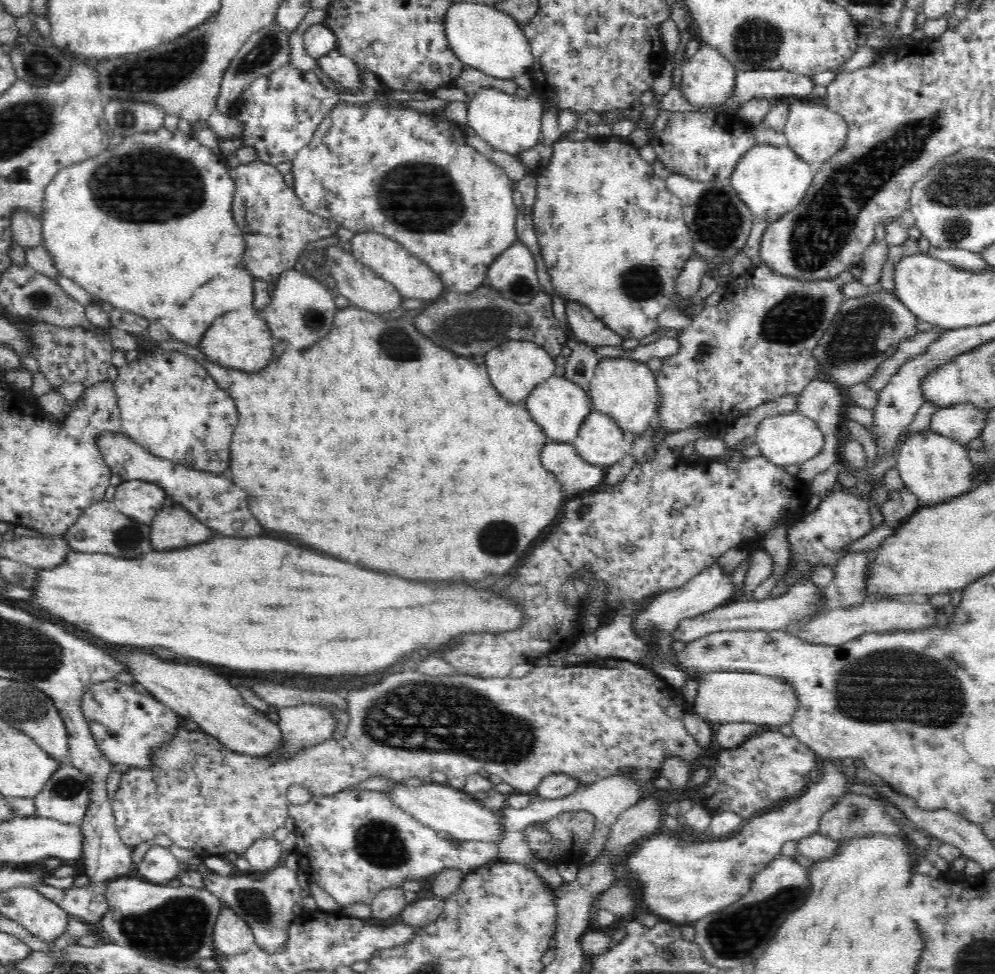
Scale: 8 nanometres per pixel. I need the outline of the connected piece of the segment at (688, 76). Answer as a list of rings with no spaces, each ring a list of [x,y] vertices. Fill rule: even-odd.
[[[701,46],[682,64],[681,70],[680,89],[690,104],[700,108],[728,100],[736,70],[713,46]]]

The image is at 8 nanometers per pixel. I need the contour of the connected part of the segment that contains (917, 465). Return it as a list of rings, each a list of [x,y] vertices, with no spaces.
[[[920,431],[906,438],[898,448],[896,468],[904,486],[916,495],[919,504],[924,507],[964,496],[977,485],[972,480],[975,468],[966,446],[933,432]]]

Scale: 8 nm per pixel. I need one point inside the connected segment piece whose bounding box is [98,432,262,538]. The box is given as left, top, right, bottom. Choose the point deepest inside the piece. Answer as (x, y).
(215, 502)

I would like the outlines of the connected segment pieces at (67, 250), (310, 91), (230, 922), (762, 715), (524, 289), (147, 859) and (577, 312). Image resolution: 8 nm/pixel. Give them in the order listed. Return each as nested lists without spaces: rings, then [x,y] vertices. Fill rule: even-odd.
[[[162,127],[156,131],[135,133],[132,146],[136,150],[140,146],[164,148],[174,156],[182,154],[184,148],[198,148],[190,158],[202,178],[204,204],[196,212],[170,222],[134,224],[110,216],[94,204],[90,190],[92,170],[114,154],[108,148],[104,154],[62,170],[45,188],[41,218],[43,247],[52,255],[60,274],[89,292],[96,303],[109,302],[138,316],[168,318],[170,312],[178,310],[176,306],[180,302],[192,296],[196,286],[202,286],[216,276],[210,272],[214,268],[206,268],[206,240],[226,254],[226,264],[230,262],[226,268],[232,268],[245,251],[244,234],[231,213],[235,182],[229,174],[228,164],[201,145],[192,134],[180,133],[177,129],[169,132]]]
[[[288,62],[272,73],[263,74],[256,79],[252,79],[241,90],[234,104],[231,105],[232,114],[230,114],[230,117],[242,125],[242,132],[239,136],[240,146],[254,150],[255,160],[277,166],[294,160],[296,153],[312,140],[312,136],[316,133],[320,122],[324,121],[326,114],[339,101],[340,93],[334,92],[334,88],[327,88],[315,73],[298,70]]]
[[[224,905],[215,919],[213,941],[218,955],[246,952],[256,943],[248,923],[230,907]]]
[[[712,672],[701,675],[694,708],[709,724],[747,723],[756,727],[788,725],[798,708],[796,689],[784,677],[755,672]]]
[[[519,240],[488,265],[485,282],[507,299],[520,304],[532,300],[537,292],[545,291],[539,284],[534,254]]]
[[[152,844],[146,850],[144,858],[136,864],[136,872],[133,875],[151,883],[167,884],[177,878],[180,872],[182,870],[179,868],[179,861],[170,849]]]
[[[565,302],[565,313],[572,334],[588,345],[619,347],[624,342],[625,338],[620,333],[608,328],[592,312],[579,306],[577,302]]]

